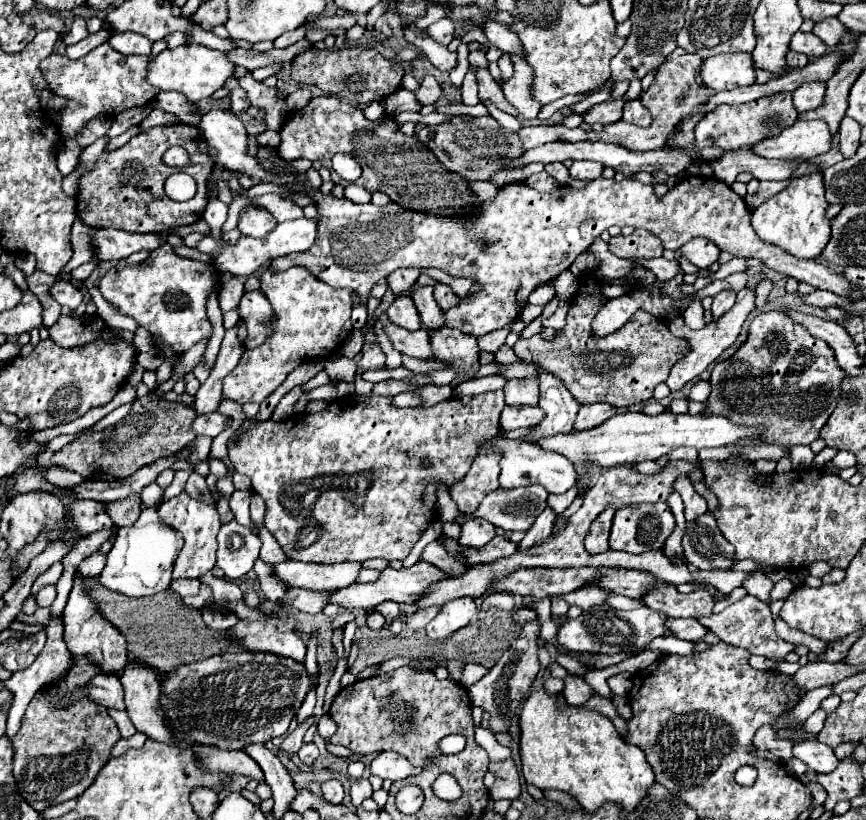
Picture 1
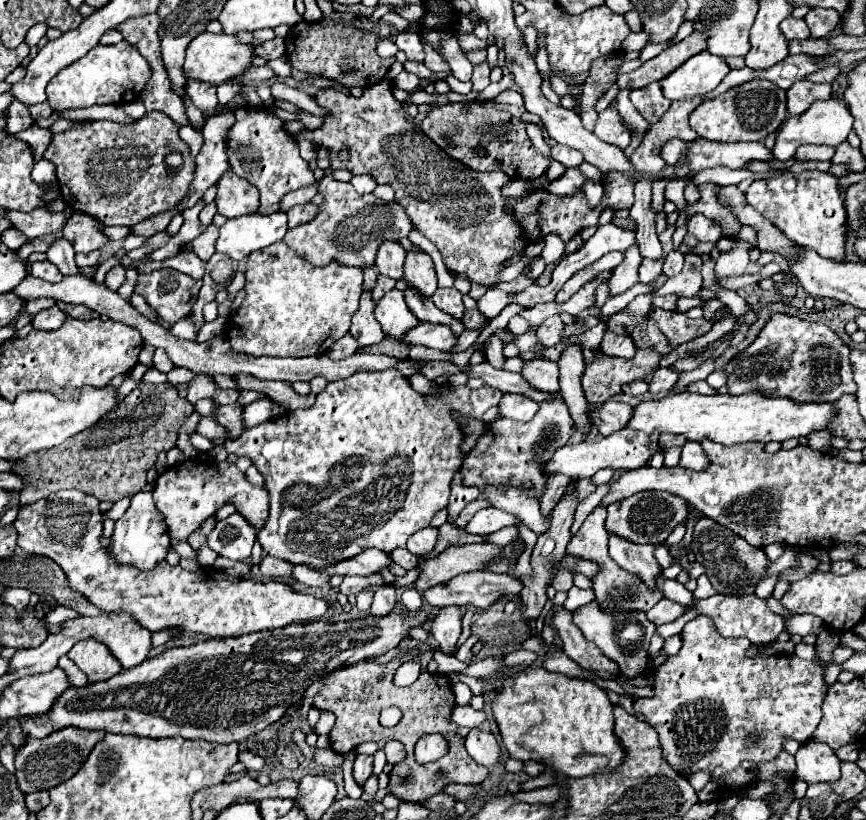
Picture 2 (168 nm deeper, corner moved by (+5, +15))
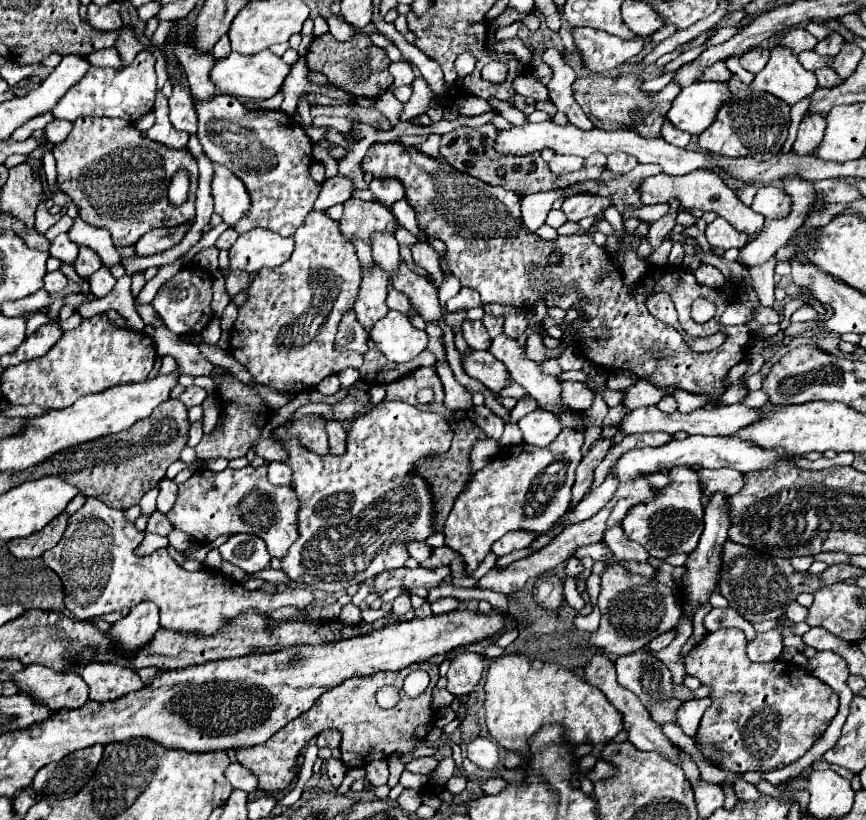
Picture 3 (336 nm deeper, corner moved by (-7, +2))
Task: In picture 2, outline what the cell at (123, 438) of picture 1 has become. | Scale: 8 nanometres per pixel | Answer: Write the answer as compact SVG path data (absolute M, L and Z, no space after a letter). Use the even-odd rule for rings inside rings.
M141 382L127 398L121 400L119 408L99 424L75 434L63 446L33 452L13 464L11 472L27 480L21 490L21 504L33 504L65 488L79 488L107 502L135 496L135 492L147 484L147 472L155 464L157 454L175 446L179 428L191 412L193 406L179 398L175 386L167 382Z

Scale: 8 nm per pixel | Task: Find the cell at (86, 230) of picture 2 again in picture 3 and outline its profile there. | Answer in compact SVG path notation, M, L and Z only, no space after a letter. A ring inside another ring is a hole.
M81 245L79 247L79 257L75 261L75 273L83 279L89 279L97 269L101 267L101 259L99 255L91 249L91 247L85 247Z

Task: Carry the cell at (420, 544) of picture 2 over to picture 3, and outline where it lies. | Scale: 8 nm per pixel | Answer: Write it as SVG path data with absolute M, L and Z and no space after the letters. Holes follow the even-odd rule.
M409 543L407 549L409 549L409 555L411 555L413 559L417 559L419 563L425 561L425 559L431 555L431 551L433 551L433 549L431 549L429 545L425 545L425 543Z

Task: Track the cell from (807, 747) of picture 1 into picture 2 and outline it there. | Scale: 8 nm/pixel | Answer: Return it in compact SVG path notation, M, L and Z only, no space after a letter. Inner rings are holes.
M813 740L801 744L799 752L795 754L797 770L795 778L803 780L807 784L817 784L817 782L837 782L841 778L839 772L839 758L831 748L825 744L815 744Z

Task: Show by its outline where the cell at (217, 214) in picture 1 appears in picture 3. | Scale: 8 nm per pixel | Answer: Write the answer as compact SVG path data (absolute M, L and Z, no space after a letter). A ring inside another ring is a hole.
M251 229L229 249L231 269L257 273L263 267L277 267L293 253L293 237L281 237L267 229Z

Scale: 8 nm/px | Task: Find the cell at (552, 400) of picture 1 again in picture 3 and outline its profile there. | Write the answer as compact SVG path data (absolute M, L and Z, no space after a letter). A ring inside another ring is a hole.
M563 429L559 437L543 449L527 443L505 447L501 451L509 453L497 455L489 465L485 465L481 471L475 473L471 485L457 495L444 527L445 545L463 555L467 573L471 573L485 559L485 555L491 551L493 541L503 537L507 531L527 529L541 533L547 531L567 511L571 501L571 485L575 481L575 469L583 459L581 447L583 437L579 437L579 433L575 433L573 429ZM553 463L563 465L561 471L565 473L565 479L561 485L555 485L555 495L551 495L549 501L543 503L533 517L527 517L525 507L529 503L533 481L541 473L545 473L545 469Z

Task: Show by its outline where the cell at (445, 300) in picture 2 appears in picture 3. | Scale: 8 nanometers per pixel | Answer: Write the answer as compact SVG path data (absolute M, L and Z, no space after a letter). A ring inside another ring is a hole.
M465 321L463 323L463 337L469 347L473 349L489 349L491 341L481 321Z

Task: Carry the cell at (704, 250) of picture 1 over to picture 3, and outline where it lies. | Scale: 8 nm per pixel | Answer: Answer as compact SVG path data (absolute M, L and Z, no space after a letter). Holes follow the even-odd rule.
M717 217L713 223L709 223L705 229L705 235L707 235L707 241L711 247L719 247L723 251L727 251L731 247L741 249L747 243L747 235L739 233L723 217Z

